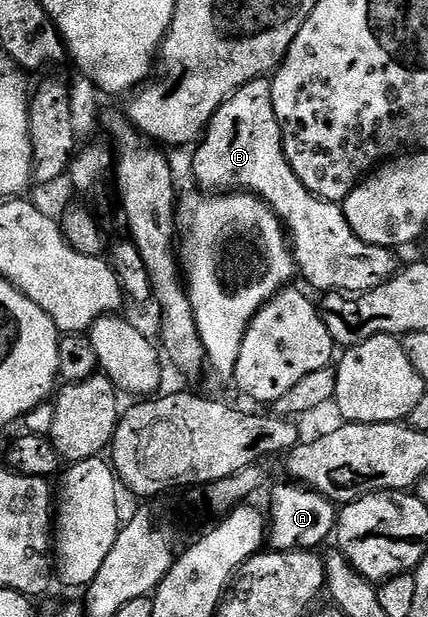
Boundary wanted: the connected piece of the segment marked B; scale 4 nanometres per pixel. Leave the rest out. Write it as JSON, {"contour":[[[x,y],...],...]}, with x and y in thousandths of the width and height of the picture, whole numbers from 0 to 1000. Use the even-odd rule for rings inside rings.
{"contour":[[[633,128],[596,130],[547,151],[505,180],[472,230],[456,240],[449,279],[470,306],[488,313],[584,311],[636,337],[668,371],[699,446],[720,452],[722,468],[741,467],[748,476],[839,476],[893,464],[925,446],[930,423],[918,404],[857,395],[836,386],[801,335],[715,308],[696,282],[687,282],[664,248],[659,211],[640,185]]]}

